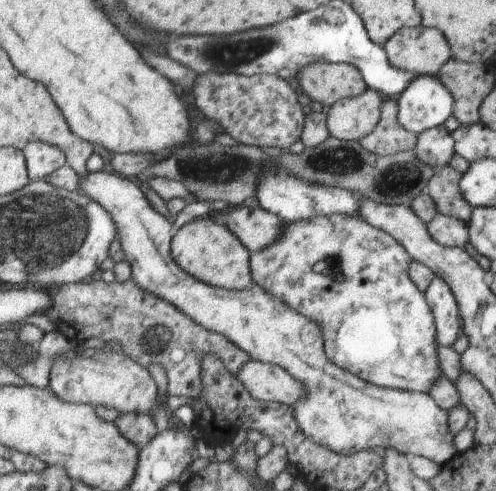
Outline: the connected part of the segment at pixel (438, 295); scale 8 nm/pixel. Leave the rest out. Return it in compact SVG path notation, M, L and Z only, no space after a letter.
M433 277L425 289L425 299L433 312L434 326L437 328L436 344L444 347L453 346L459 334L458 304L451 289L442 278Z

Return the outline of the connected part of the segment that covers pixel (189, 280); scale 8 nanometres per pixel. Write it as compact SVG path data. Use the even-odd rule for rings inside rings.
M109 170L88 172L80 178L79 192L91 197L91 200L106 207L118 226L118 238L125 260L131 268L131 278L145 292L157 295L179 307L187 316L210 331L226 335L238 347L247 351L255 361L281 365L291 376L299 379L310 390L308 397L295 405L296 419L309 439L331 447L339 454L350 455L354 452L378 448L393 447L401 454L428 458L435 464L442 465L456 453L454 434L447 426L447 413L425 392L380 387L366 379L359 378L325 354L323 329L318 322L293 310L277 297L271 296L260 284L254 284L244 291L233 291L199 281L192 274L184 271L172 255L172 240L175 230L171 222L154 210L145 198L143 190L129 177L109 172Z

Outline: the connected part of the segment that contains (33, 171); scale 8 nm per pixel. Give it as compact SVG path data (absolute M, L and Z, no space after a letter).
M30 142L23 152L26 154L28 171L33 181L44 179L68 164L65 152L49 143Z

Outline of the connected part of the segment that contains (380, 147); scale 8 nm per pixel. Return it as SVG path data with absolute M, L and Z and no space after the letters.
M388 98L382 106L382 116L378 125L366 134L367 138L361 137L358 143L367 152L376 154L378 157L413 149L416 145L415 134L399 126L397 114L397 99Z

